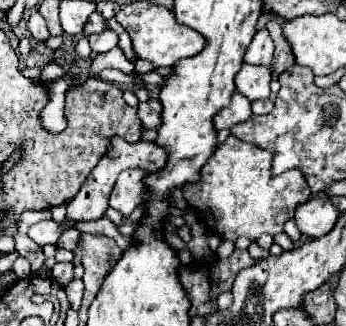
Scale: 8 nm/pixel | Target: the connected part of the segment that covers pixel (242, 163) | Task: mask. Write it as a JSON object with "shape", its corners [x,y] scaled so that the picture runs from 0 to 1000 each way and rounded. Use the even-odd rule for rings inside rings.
{"shape":[[[659,417],[584,509],[578,558],[532,577],[532,607],[590,663],[601,699],[647,736],[682,736],[688,724],[746,736],[757,718],[792,724],[844,669],[850,632],[884,620],[902,589],[861,515],[792,540],[786,485],[786,466]]]}

